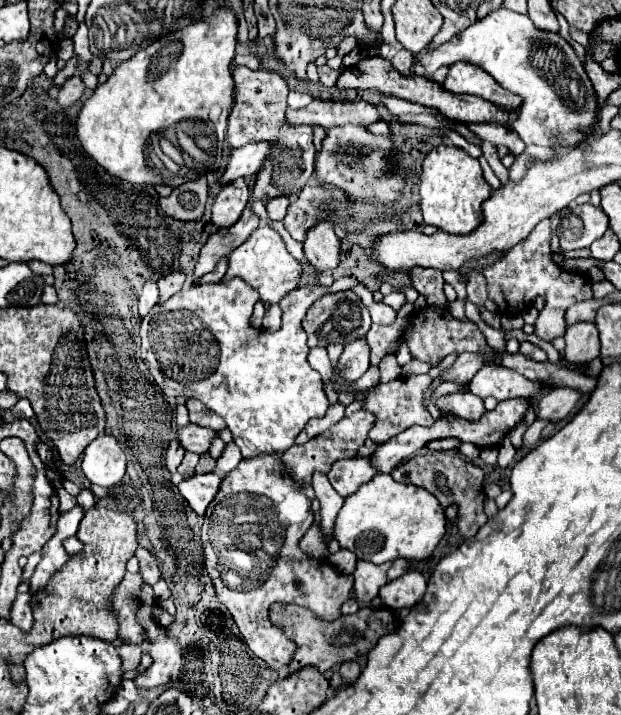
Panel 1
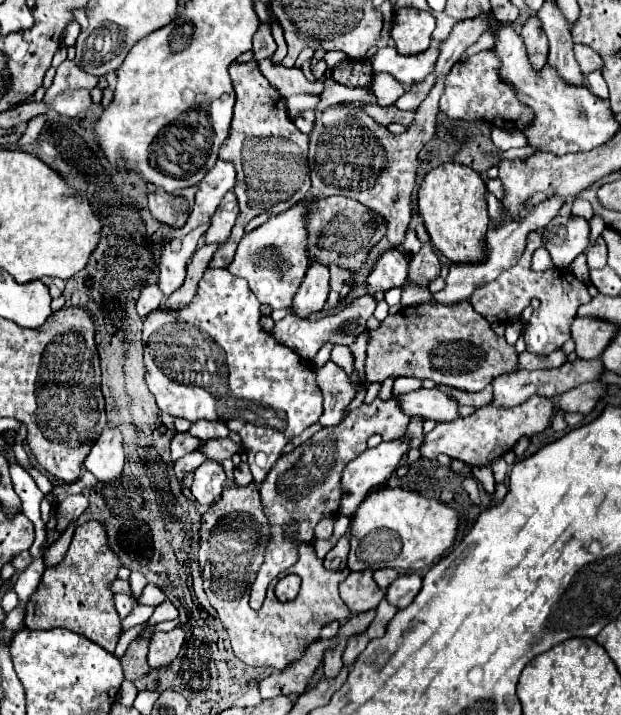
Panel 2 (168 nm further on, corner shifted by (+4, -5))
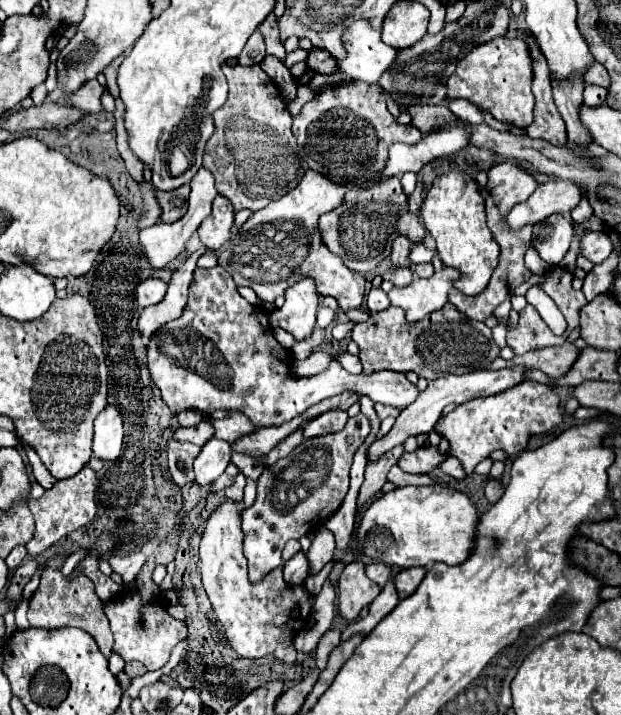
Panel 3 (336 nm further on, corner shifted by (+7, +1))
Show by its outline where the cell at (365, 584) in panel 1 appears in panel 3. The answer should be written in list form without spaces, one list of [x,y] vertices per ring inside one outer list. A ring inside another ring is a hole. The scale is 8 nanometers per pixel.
[[[349,563],[339,577],[339,603],[337,609],[347,621],[355,621],[359,611],[381,593],[381,587],[365,575],[365,563]]]

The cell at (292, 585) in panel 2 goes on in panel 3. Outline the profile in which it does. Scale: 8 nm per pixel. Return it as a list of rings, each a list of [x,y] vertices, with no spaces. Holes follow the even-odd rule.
[[[297,553],[293,559],[289,559],[287,563],[285,563],[285,567],[283,567],[283,579],[285,579],[285,583],[293,583],[293,585],[299,585],[299,583],[303,583],[305,579],[307,579],[307,575],[309,575],[309,571],[311,571],[311,567],[309,567],[309,561],[307,561],[307,557],[303,555],[303,553]]]

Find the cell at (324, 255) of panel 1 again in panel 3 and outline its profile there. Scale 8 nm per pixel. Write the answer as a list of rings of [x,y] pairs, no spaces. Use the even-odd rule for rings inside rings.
[[[301,279],[285,291],[285,305],[269,315],[273,327],[289,331],[295,339],[307,339],[313,333],[319,307],[319,295],[313,279]]]

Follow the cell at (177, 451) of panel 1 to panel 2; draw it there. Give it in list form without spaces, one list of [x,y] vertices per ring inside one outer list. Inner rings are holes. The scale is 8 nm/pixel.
[[[176,433],[174,439],[172,439],[172,445],[170,445],[172,459],[176,461],[176,459],[180,459],[182,455],[186,455],[194,449],[200,449],[202,445],[204,445],[204,441],[200,441],[198,437],[192,437],[190,433]]]

